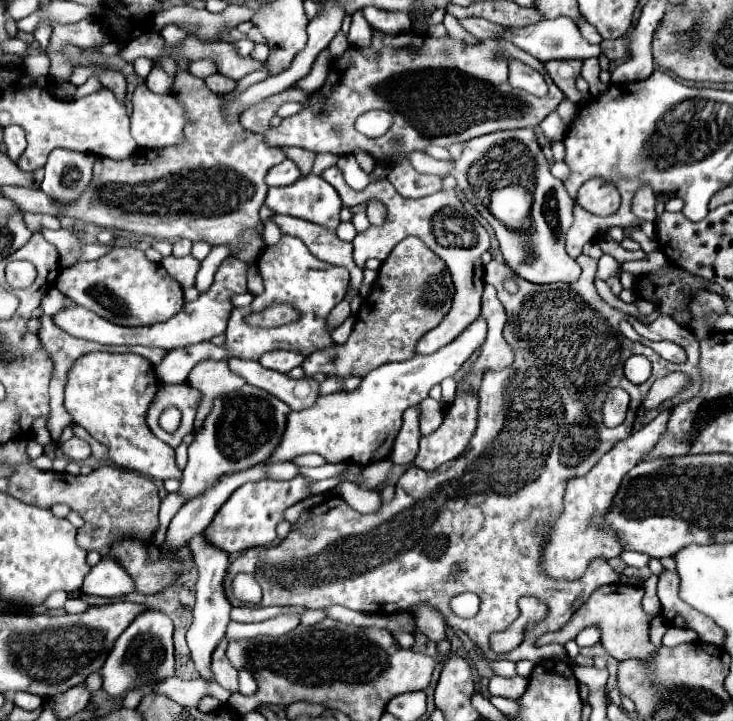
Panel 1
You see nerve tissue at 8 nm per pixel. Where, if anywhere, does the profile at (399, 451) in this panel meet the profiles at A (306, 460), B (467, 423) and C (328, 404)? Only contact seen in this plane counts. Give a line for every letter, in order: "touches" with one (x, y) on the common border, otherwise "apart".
A: apart
B: touches (418, 449)
C: touches (400, 427)

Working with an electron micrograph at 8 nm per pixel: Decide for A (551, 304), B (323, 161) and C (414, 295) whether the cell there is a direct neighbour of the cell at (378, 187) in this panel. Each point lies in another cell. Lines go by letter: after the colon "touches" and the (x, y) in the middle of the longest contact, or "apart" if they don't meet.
A: touches (483, 275)
B: touches (327, 167)
C: touches (448, 270)

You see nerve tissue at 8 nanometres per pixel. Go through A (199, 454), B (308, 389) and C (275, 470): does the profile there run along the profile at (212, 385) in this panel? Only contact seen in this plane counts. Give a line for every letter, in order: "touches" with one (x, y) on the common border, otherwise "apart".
A: touches (213, 404)
B: touches (235, 372)
C: apart

